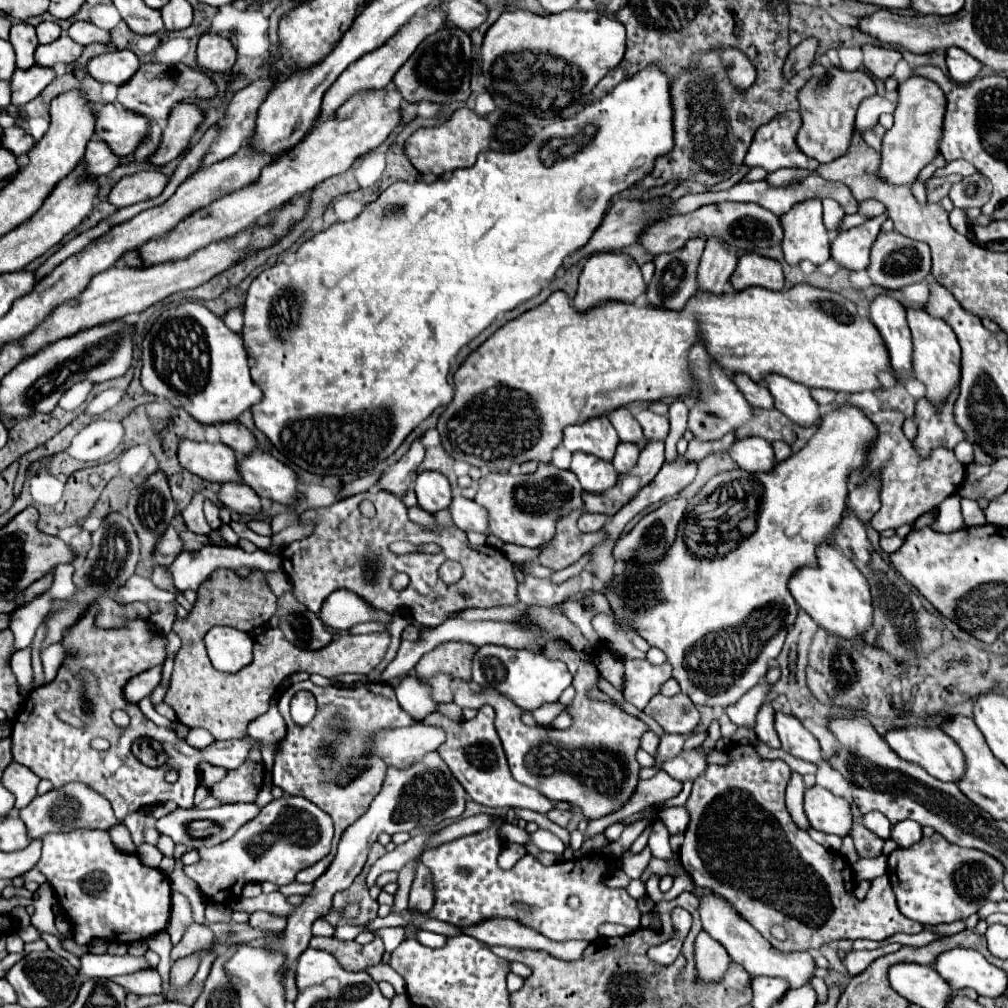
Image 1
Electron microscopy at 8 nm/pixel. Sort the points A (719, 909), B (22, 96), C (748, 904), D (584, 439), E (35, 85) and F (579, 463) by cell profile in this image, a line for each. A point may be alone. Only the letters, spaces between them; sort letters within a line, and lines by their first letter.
A
B E
C
D
F

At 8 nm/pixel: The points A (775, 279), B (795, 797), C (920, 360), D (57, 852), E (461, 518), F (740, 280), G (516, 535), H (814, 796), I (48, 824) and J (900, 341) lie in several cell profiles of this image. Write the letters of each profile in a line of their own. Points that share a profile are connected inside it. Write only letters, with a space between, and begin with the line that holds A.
A F
B
C
D
E
G
H
I
J

